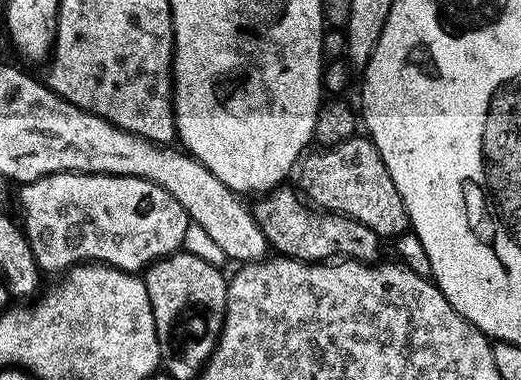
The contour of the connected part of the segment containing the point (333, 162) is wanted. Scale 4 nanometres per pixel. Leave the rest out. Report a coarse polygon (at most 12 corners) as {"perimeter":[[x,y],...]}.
{"perimeter":[[372,139],[309,151],[309,205],[381,238],[409,231],[402,194]]}

